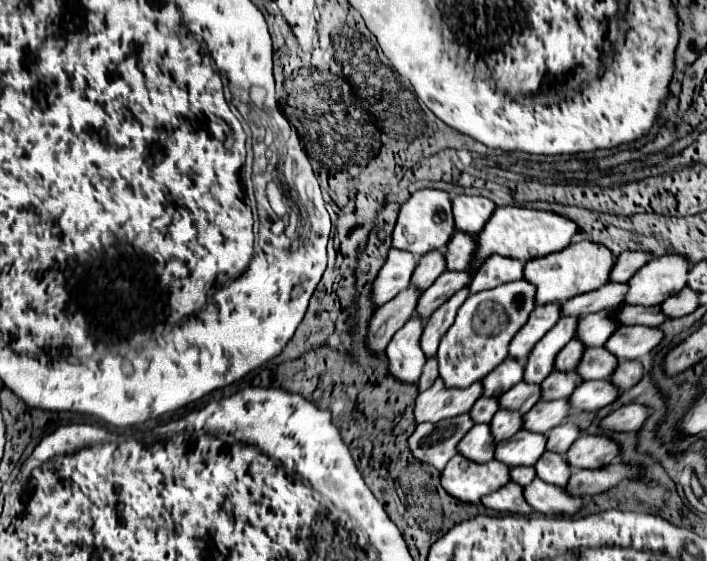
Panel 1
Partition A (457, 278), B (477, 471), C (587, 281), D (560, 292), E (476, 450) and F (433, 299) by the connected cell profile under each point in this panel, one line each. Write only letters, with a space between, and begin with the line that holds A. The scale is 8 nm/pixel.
A F
B
C D
E

